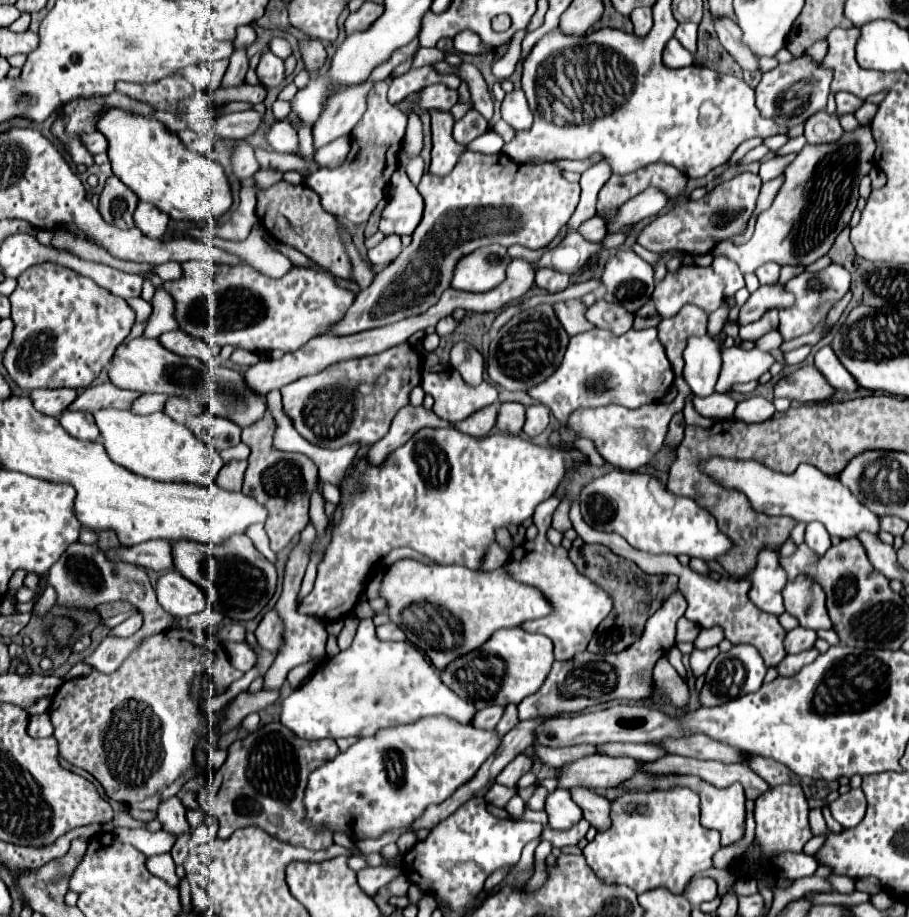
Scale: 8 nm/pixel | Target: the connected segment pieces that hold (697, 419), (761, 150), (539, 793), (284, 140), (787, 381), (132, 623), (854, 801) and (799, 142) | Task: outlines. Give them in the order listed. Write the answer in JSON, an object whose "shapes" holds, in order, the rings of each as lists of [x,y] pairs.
{"shapes":[[[[693,397],[687,399],[687,405],[685,405],[685,409],[683,409],[683,415],[685,415],[687,425],[695,425],[695,427],[703,427],[703,429],[707,429],[707,427],[711,427],[715,421],[719,421],[719,419],[705,419],[705,417],[701,417],[701,415],[693,409],[691,399],[693,399]]],[[[759,145],[759,147],[755,147],[755,149],[751,149],[739,163],[741,165],[745,165],[745,163],[753,163],[753,161],[761,161],[765,155],[769,153],[769,149],[765,147],[765,145]]],[[[539,787],[539,789],[535,791],[535,795],[527,801],[527,807],[541,811],[541,809],[545,807],[545,797],[547,797],[547,789],[545,789],[545,787]]],[[[277,121],[273,123],[273,127],[269,129],[267,141],[271,143],[271,147],[279,153],[293,153],[297,155],[299,149],[299,141],[297,141],[297,133],[293,131],[293,127],[285,121]]],[[[805,365],[781,379],[775,385],[775,397],[785,397],[799,403],[817,403],[827,401],[835,395],[835,389],[829,385],[825,375],[821,375],[813,365]]],[[[135,613],[129,619],[125,619],[121,625],[111,629],[109,635],[113,635],[113,637],[131,637],[131,635],[135,635],[141,629],[141,625],[143,625],[143,615]]],[[[851,789],[849,793],[841,795],[833,803],[829,803],[833,819],[839,821],[843,827],[855,827],[857,823],[861,823],[866,808],[866,798],[861,789]]],[[[803,135],[797,137],[797,139],[789,139],[789,141],[777,151],[777,155],[783,157],[783,155],[789,155],[789,153],[799,153],[799,151],[805,147],[805,143],[807,143],[807,141],[805,141]]]]}

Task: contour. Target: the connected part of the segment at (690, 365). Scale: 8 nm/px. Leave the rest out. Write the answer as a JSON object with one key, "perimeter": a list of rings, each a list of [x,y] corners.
{"perimeter":[[[709,335],[691,337],[683,357],[685,357],[683,377],[689,383],[691,391],[699,397],[713,395],[723,365],[721,351],[715,345],[715,341]]]}

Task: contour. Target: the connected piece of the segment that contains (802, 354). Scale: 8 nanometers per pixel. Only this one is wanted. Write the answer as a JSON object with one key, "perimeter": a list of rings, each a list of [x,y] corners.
{"perimeter":[[[803,345],[803,347],[797,347],[797,349],[793,349],[793,351],[783,353],[785,365],[797,365],[797,363],[805,361],[805,357],[809,355],[809,351],[811,351],[811,345]]]}

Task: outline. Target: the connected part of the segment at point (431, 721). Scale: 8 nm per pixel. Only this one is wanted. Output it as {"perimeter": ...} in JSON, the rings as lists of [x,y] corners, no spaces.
{"perimeter":[[[425,717],[413,725],[383,729],[373,737],[359,739],[345,753],[311,773],[311,781],[305,791],[307,819],[315,823],[315,829],[327,827],[333,833],[341,829],[349,837],[355,837],[357,833],[361,837],[379,837],[389,829],[411,825],[413,817],[419,817],[427,805],[445,801],[459,785],[469,781],[499,745],[501,737],[497,731],[461,725],[449,717]]]}

